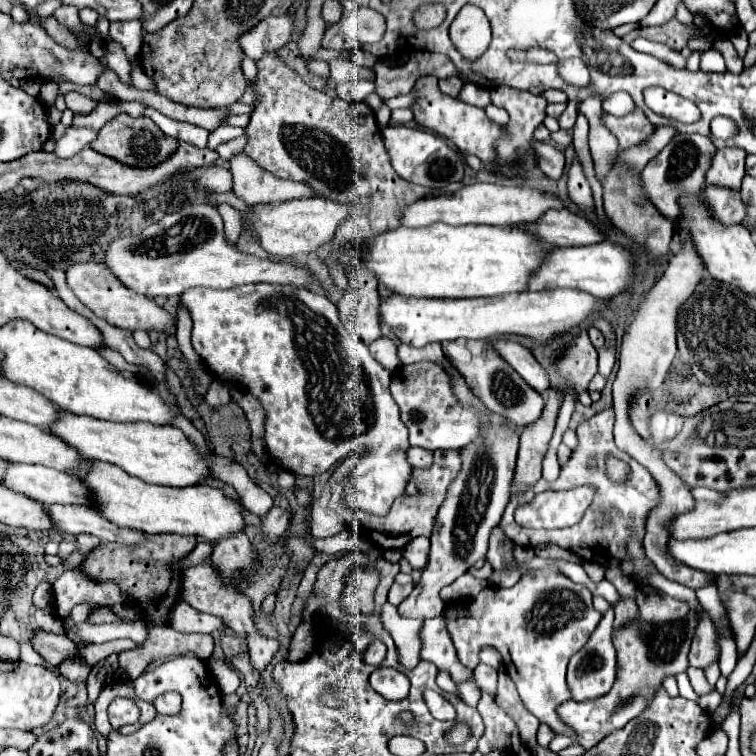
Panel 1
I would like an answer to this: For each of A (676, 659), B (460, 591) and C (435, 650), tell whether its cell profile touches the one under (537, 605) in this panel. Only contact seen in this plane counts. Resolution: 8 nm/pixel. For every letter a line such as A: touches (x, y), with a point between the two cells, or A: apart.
A: touches (564, 721)
B: touches (478, 594)
C: touches (453, 645)

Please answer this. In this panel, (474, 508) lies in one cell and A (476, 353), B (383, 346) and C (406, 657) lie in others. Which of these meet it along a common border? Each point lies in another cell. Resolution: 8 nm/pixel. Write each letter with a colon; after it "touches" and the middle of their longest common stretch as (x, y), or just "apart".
A: touches (470, 388)
B: touches (397, 355)
C: touches (407, 617)

